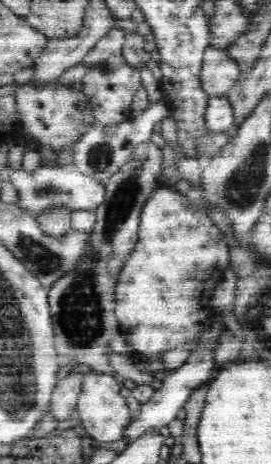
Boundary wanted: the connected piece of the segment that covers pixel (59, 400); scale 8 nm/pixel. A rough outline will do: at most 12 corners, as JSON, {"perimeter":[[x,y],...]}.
{"perimeter":[[84,374],[58,381],[50,414],[64,421],[77,409]]}

